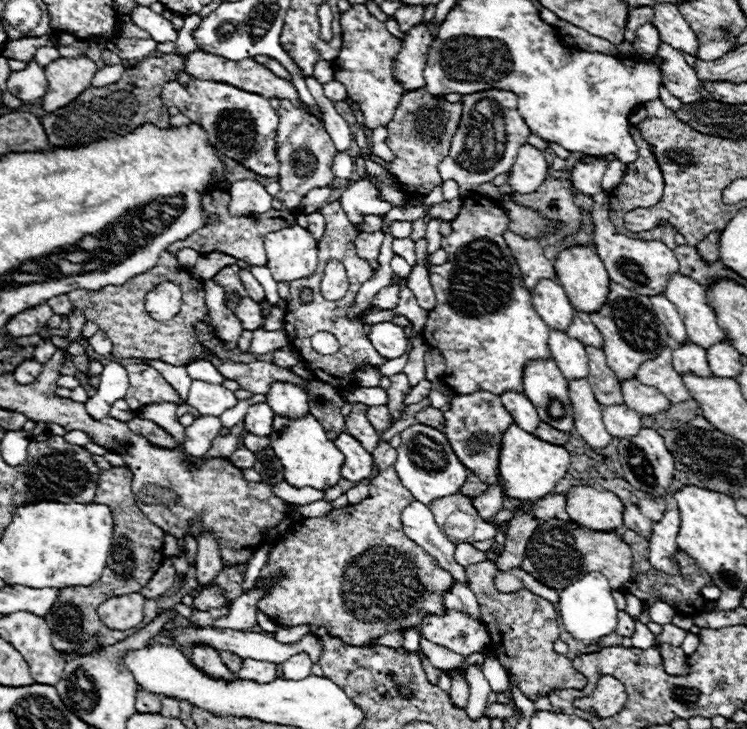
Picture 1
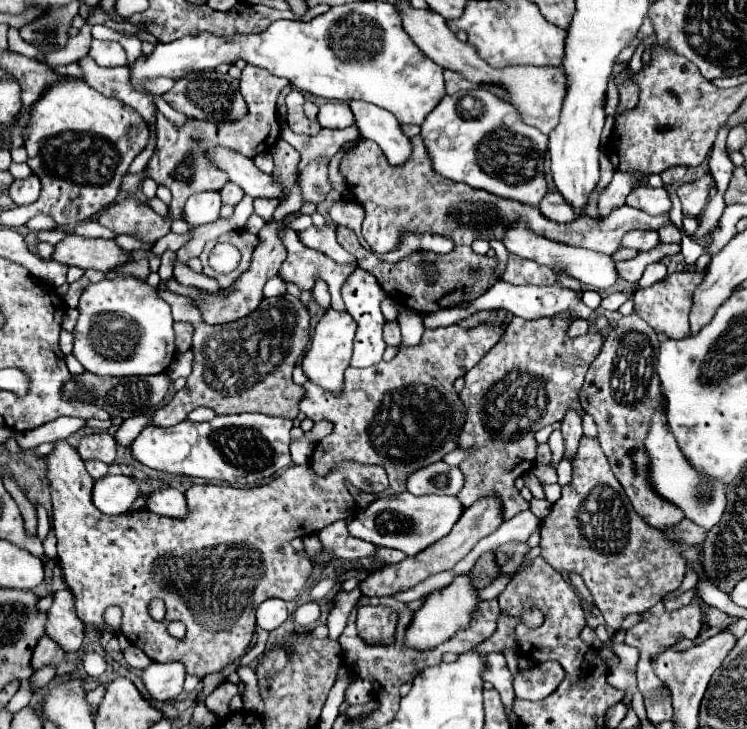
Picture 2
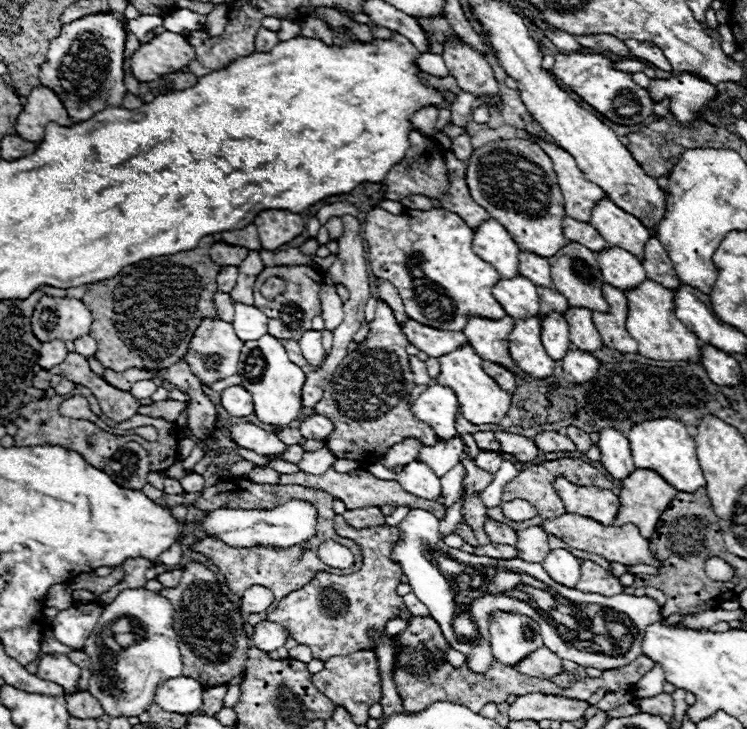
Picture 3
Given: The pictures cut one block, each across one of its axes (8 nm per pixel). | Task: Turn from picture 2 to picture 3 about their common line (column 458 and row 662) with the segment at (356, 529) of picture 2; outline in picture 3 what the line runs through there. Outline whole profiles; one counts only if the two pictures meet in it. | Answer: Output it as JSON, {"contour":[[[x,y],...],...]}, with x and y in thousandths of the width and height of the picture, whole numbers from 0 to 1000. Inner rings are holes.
{"contour":[[[661,840],[656,853],[656,889],[664,905],[688,914],[726,886],[720,856],[699,842]]]}

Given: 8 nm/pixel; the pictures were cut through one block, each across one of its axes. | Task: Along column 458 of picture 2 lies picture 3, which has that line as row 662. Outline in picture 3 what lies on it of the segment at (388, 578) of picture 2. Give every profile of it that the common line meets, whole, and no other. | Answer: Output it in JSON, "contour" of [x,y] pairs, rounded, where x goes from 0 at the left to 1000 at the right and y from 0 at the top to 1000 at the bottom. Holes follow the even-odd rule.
{"contour":[[[726,886],[718,894],[707,897],[701,905],[696,905],[688,914],[688,919],[715,930],[739,930],[752,922],[752,905],[742,894],[736,894],[731,886]]]}

